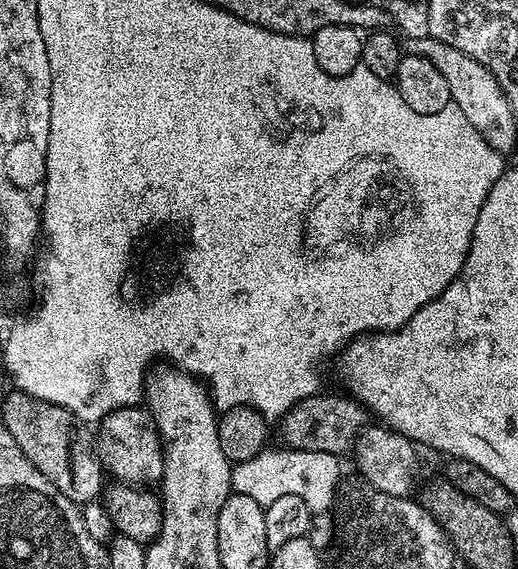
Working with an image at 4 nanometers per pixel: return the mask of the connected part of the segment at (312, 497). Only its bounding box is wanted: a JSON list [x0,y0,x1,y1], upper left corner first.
[234,450,341,513]

